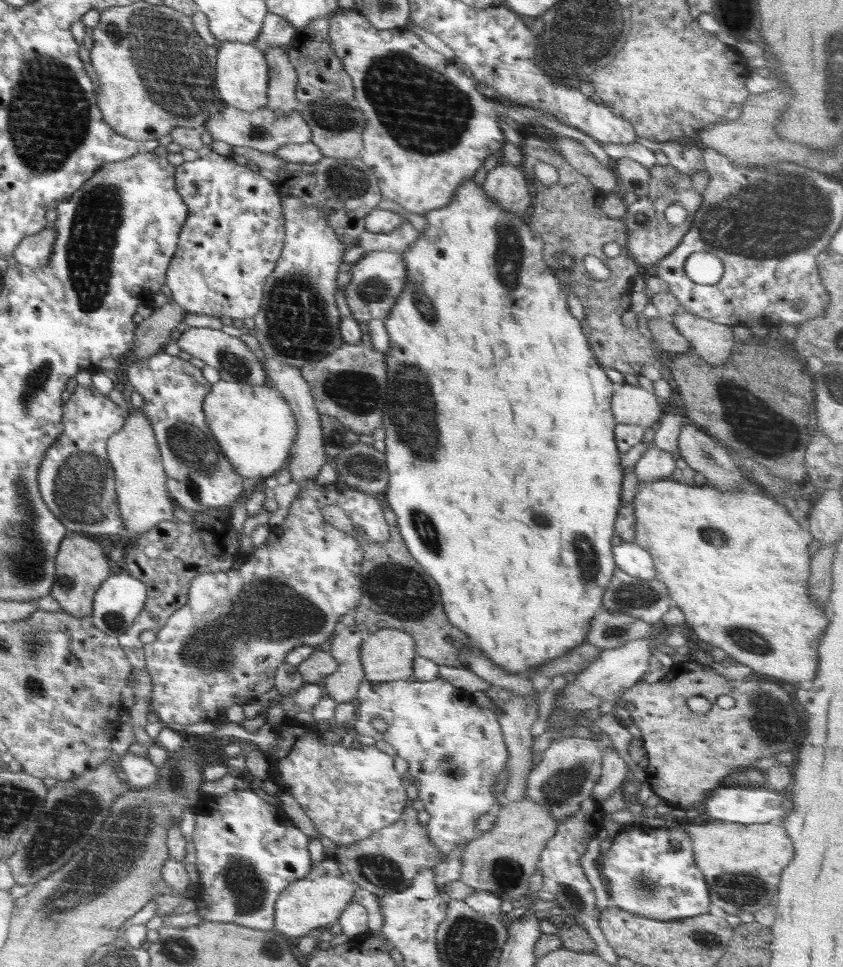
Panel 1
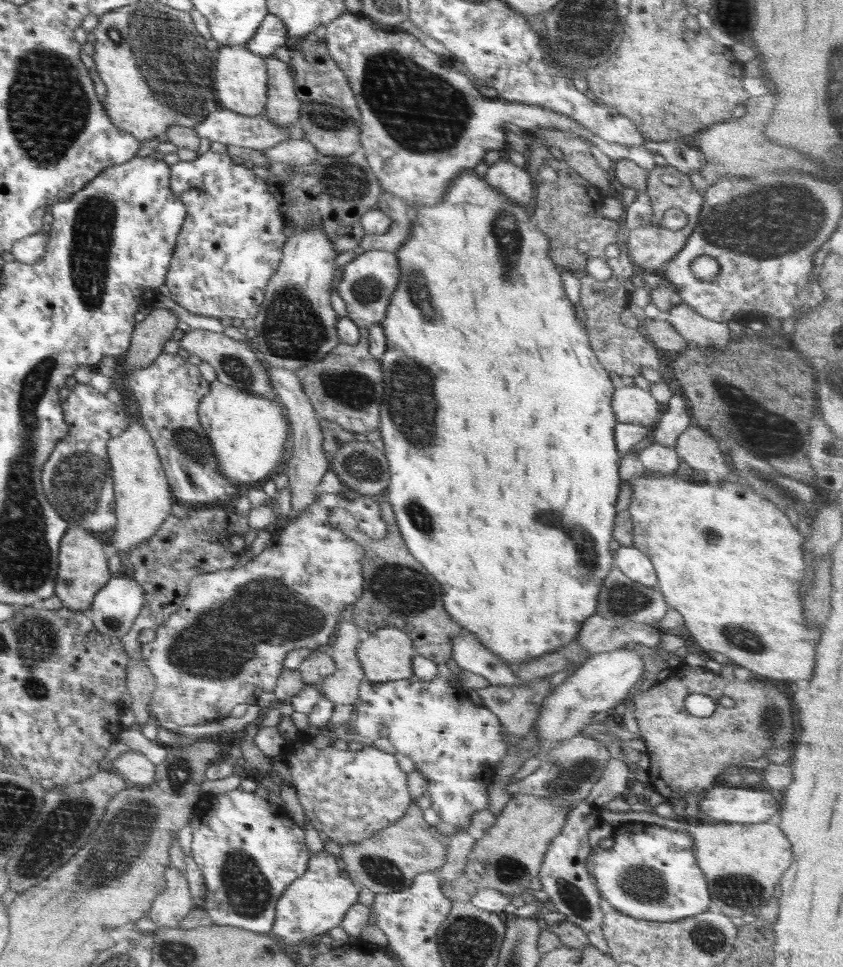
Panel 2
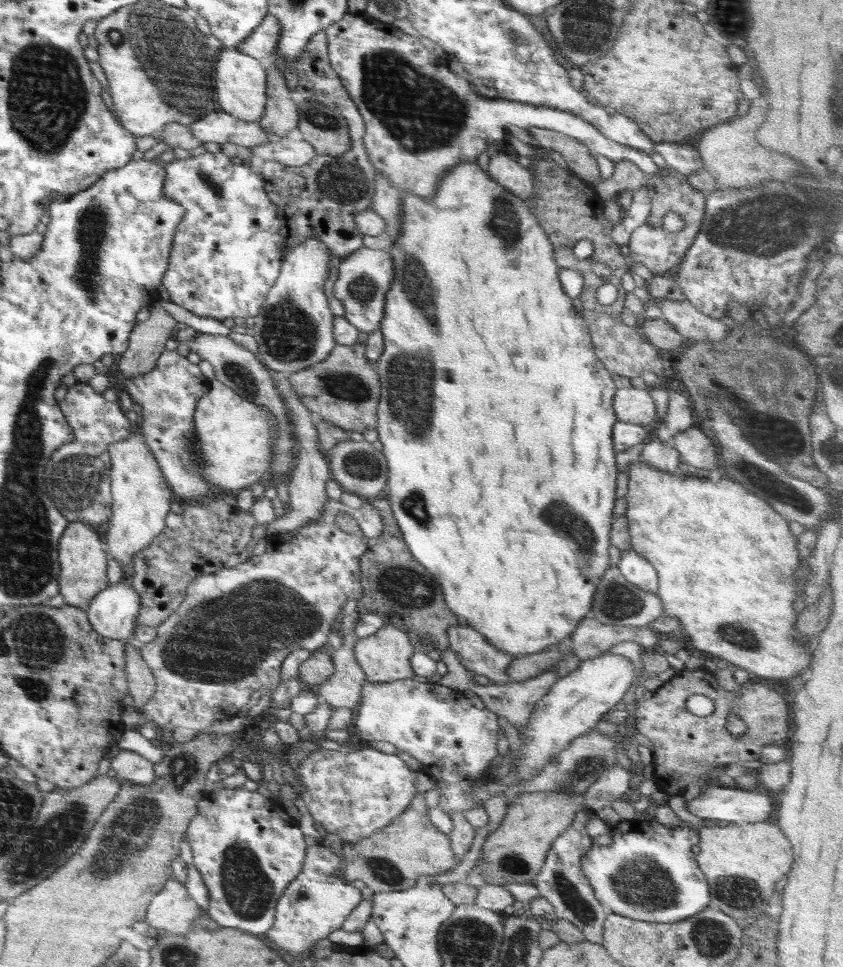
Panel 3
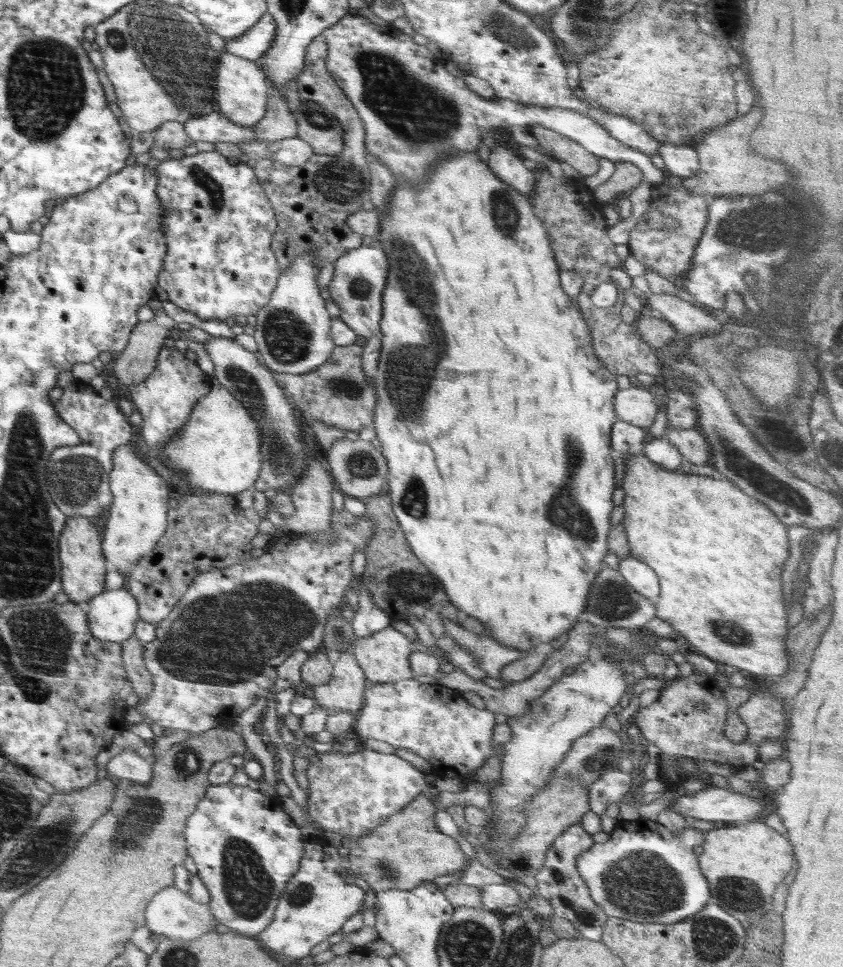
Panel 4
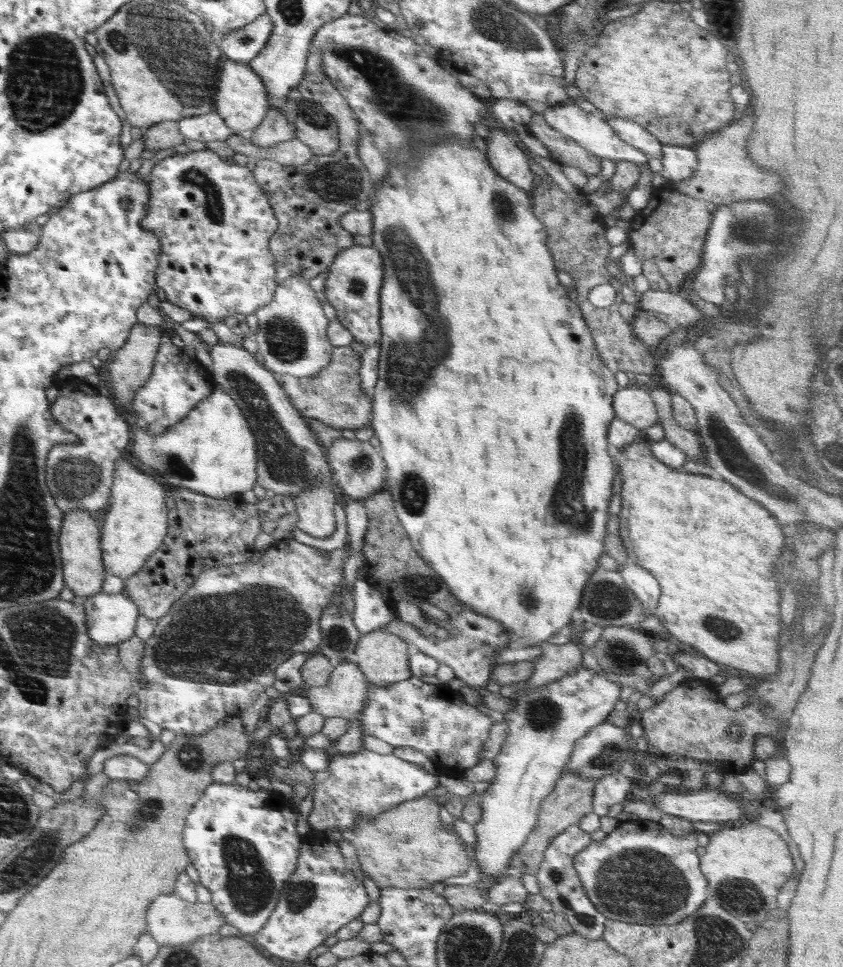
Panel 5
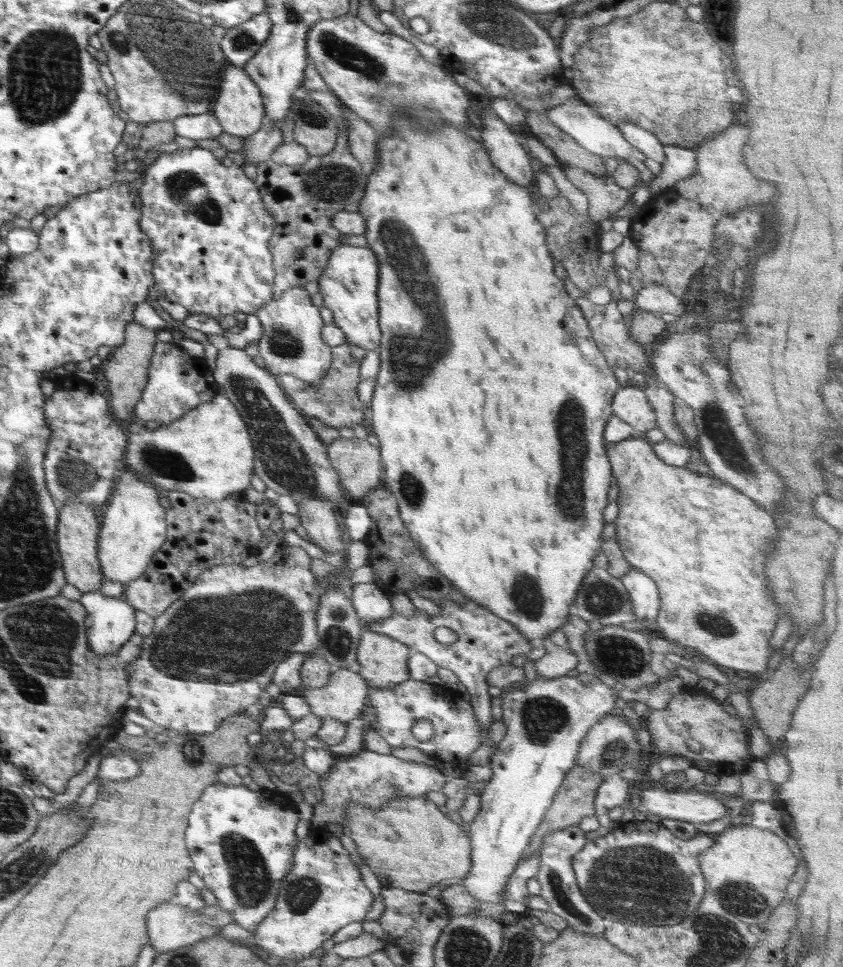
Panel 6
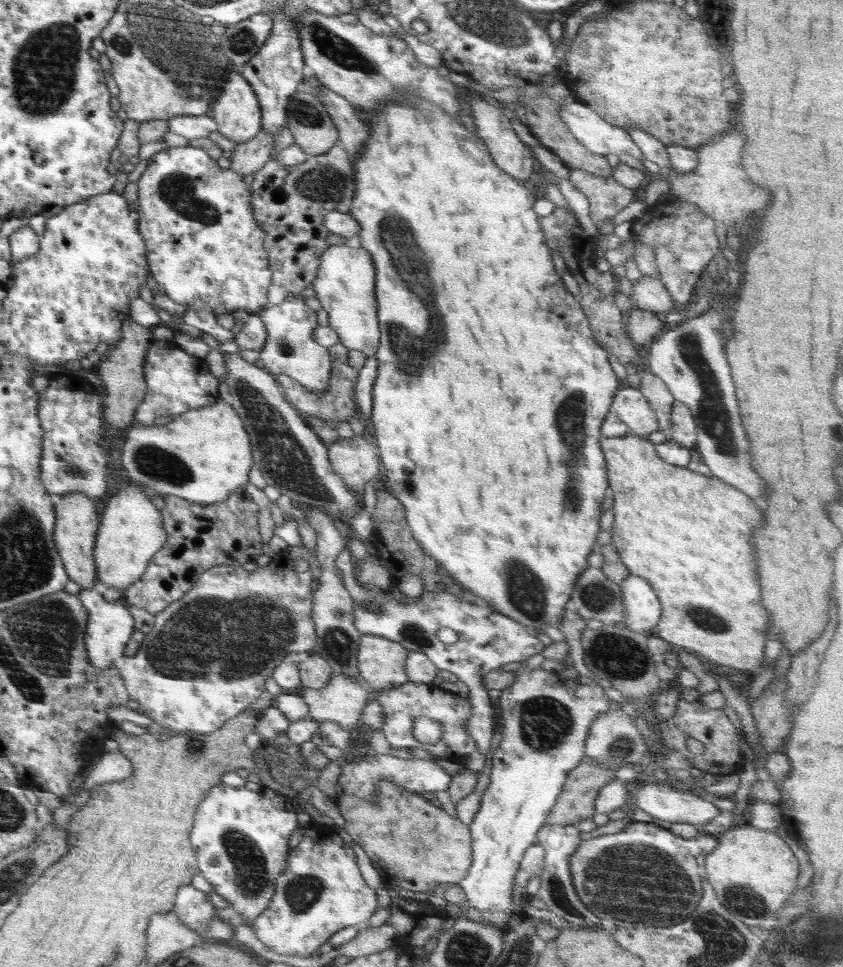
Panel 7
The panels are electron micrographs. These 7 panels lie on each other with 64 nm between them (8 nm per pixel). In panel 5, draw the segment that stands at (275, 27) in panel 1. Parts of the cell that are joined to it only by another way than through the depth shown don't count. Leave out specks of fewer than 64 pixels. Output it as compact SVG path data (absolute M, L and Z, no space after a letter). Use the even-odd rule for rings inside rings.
M261 14L254 22L246 24L244 28L238 28L234 32L225 34L219 41L220 51L223 57L236 60L240 63L248 63L260 55L264 46L270 40L270 34L274 23L268 14Z

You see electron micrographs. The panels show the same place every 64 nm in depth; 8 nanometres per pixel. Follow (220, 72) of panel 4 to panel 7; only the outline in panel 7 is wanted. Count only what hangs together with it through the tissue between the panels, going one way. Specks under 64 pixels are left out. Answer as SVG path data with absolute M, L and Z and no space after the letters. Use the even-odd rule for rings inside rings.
M235 69L228 72L228 78L224 83L224 88L219 94L216 102L212 102L210 110L211 117L218 123L218 132L227 139L237 143L248 142L256 136L262 127L262 111L260 103L252 85L240 75L239 70Z

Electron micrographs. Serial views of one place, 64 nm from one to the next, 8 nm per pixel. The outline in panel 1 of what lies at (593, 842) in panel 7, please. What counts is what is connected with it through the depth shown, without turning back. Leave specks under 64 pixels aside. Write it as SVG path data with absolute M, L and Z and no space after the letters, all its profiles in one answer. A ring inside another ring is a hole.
M644 822L634 825L624 825L611 842L611 848L596 859L600 863L599 874L602 873L610 882L610 904L622 908L632 915L644 916L660 921L688 919L709 913L711 897L707 882L702 871L696 866L693 856L693 844L690 835L680 828L652 828ZM671 840L676 840L680 848L671 846Z

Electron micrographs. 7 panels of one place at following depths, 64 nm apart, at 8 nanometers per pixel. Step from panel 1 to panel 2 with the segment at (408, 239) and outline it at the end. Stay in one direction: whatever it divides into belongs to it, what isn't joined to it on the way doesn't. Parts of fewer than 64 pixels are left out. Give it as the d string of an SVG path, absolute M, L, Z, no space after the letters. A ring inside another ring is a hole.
M384 190L380 192L376 208L392 219L392 226L384 234L365 234L360 241L359 251L387 250L396 253L412 236L412 220L416 211L409 209L400 198Z

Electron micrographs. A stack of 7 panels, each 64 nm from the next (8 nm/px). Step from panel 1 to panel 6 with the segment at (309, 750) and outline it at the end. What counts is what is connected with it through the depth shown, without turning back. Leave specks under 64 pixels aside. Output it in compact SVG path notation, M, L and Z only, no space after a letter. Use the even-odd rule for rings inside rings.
M366 749L356 754L334 761L328 773L319 775L322 801L313 807L311 818L312 831L325 827L329 822L344 824L346 810L350 804L358 804L368 810L378 810L396 796L414 798L426 795L430 790L442 790L447 777L438 767L428 766L424 763L405 761L391 754L378 754Z

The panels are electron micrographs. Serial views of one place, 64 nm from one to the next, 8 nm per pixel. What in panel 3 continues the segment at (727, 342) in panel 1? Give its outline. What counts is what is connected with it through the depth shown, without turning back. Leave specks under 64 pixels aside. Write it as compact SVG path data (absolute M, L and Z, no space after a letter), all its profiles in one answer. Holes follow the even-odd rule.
M651 299L662 310L662 318L666 319L689 343L702 341L720 341L728 327L721 320L710 318L696 310L691 303L684 300Z

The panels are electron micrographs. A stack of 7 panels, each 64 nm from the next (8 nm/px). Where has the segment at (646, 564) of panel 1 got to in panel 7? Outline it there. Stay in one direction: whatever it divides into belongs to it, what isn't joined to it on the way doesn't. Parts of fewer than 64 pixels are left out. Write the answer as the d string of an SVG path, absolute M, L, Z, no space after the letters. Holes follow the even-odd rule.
M629 574L621 582L620 587L622 587L622 603L626 609L626 618L621 623L632 633L654 632L662 610L652 585L640 576Z

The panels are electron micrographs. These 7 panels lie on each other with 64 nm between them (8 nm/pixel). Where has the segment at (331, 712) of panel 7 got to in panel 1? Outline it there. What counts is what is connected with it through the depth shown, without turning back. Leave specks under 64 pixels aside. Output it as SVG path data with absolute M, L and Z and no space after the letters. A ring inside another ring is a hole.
M356 625L337 629L336 637L328 641L329 653L336 659L338 668L324 680L324 694L337 703L354 702L365 673L360 660L360 646L365 641L364 633Z

